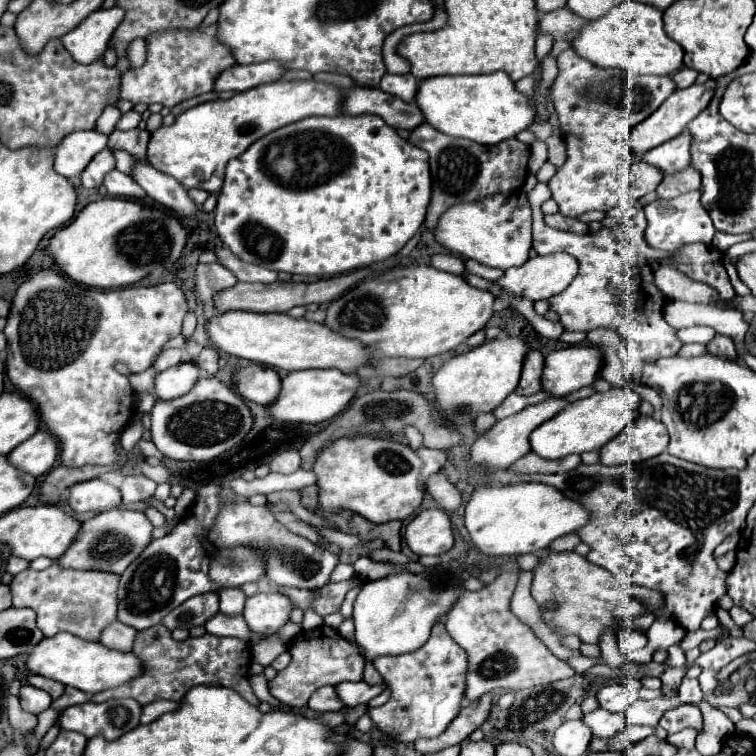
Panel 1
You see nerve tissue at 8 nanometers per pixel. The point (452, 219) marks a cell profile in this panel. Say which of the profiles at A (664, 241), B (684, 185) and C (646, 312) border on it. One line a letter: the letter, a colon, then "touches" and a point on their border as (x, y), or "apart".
A: apart
B: apart
C: touches (532, 219)

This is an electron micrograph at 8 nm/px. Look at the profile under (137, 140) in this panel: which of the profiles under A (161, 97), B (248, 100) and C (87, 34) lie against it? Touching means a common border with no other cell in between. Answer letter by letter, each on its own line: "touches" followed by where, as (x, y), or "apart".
A: apart
B: touches (146, 146)
C: apart

